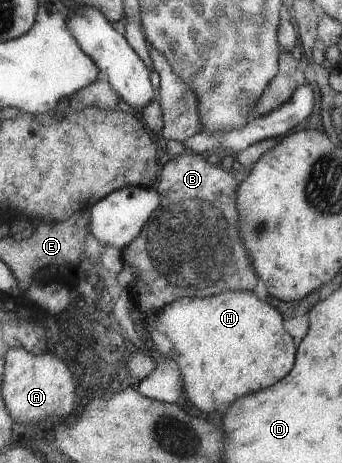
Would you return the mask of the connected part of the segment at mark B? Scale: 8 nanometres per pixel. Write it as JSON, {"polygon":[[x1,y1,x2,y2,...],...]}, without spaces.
{"polygon":[[186,151,166,164,157,186,162,199,161,205,144,231,140,232,140,236,122,250,124,266,132,265,138,271,136,282,129,292,130,298,143,315,153,314,180,297,209,297,226,291,251,293,257,286,257,274,237,232,239,214,235,210,235,192,238,192,238,187,240,185,229,171,210,166,205,158,196,153]]}

